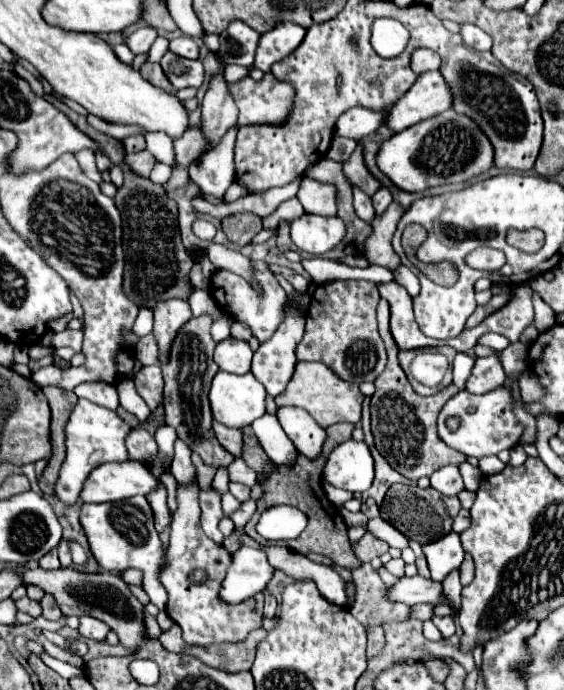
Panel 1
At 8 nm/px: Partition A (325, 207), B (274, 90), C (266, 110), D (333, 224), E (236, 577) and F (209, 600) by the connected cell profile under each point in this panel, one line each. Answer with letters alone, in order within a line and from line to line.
A
B C
D
E
F

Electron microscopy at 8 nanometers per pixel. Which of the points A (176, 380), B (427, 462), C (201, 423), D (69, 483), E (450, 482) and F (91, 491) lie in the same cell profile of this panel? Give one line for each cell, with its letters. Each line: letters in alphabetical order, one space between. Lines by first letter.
A C
B
D
E
F

